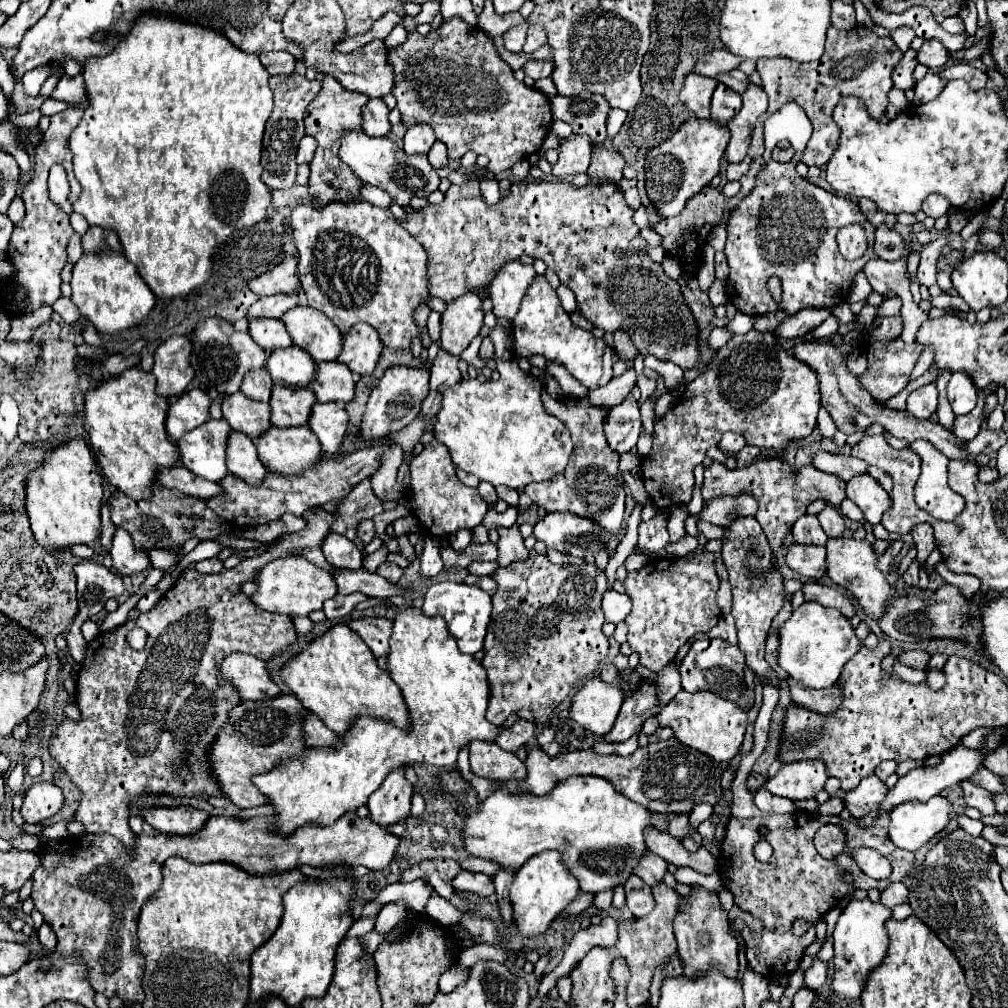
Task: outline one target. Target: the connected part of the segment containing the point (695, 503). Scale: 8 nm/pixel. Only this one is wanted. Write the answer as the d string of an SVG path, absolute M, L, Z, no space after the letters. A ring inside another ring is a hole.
M700 464L694 469L695 486L694 496L688 502L688 512L694 516L704 508L704 500L702 500L702 485L703 485L703 465Z

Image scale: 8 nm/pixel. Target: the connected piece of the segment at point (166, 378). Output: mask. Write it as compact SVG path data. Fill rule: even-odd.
M170 336L154 354L152 374L156 376L156 392L164 398L180 396L194 378L190 366L192 344L186 336Z

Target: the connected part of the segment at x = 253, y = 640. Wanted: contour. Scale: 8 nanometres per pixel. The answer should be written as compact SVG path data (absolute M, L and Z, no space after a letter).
M308 508L302 518L306 520L304 530L282 536L264 554L246 558L238 564L238 568L222 570L220 574L200 574L196 568L186 568L178 582L158 600L158 604L134 620L134 626L140 626L148 632L148 644L144 650L132 650L126 642L126 634L132 630L132 620L112 632L100 634L88 644L86 660L78 672L76 684L76 704L82 712L82 718L78 722L64 720L58 726L56 736L50 740L52 758L60 762L70 780L82 792L80 806L72 820L82 822L88 834L110 834L126 848L132 848L136 844L136 834L128 826L128 818L130 804L136 798L170 794L182 798L182 804L186 806L186 802L198 800L202 796L226 796L212 774L208 750L218 736L216 730L228 722L230 710L236 708L242 700L238 688L222 676L220 664L234 652L246 652L268 660L280 656L288 646L296 644L298 638L292 618L258 608L242 592L242 584L248 578L254 578L268 562L292 556L292 550L322 546L322 540L332 532L330 526L334 522L334 514L320 508Z

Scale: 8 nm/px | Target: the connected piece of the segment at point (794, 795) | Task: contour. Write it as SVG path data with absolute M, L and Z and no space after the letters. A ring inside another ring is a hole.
M800 760L786 764L774 778L766 782L764 788L776 796L786 796L796 802L814 798L824 788L828 778L830 774L822 760Z

